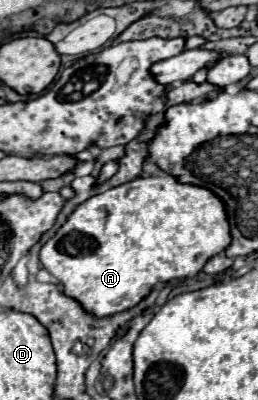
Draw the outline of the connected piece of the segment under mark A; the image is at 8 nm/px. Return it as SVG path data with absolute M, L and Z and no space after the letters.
M162 173L158 177L138 177L80 203L54 237L40 247L38 257L42 267L62 283L66 297L78 301L82 309L94 317L110 317L138 305L150 295L156 283L194 277L202 271L204 263L222 253L226 245L230 245L230 225L222 201L208 189L182 185Z

